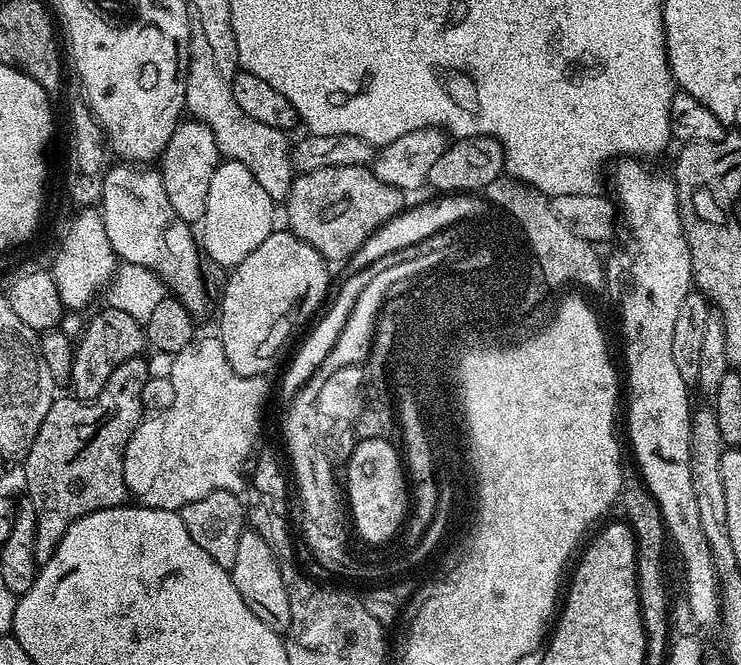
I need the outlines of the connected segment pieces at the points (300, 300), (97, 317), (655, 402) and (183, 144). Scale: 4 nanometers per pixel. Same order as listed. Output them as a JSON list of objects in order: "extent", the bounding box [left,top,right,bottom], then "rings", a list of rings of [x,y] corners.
[{"extent":[218,230,329,376],"rings":[[[274,230],[268,235],[266,242],[258,246],[258,250],[246,254],[246,258],[242,258],[242,262],[227,273],[228,281],[225,282],[224,293],[220,296],[218,338],[222,342],[222,350],[226,350],[226,358],[230,358],[230,366],[243,376],[268,374],[268,371],[279,362],[280,355],[283,354],[284,347],[292,336],[292,327],[295,326],[296,319],[299,316],[315,317],[329,295],[329,261],[325,260],[318,250],[314,250],[314,246],[310,246],[290,230],[283,231]]]},{"extent":[70,306,146,400],"rings":[[[105,306],[101,312],[92,316],[92,321],[84,328],[80,340],[75,341],[74,366],[72,367],[72,379],[70,381],[71,395],[77,400],[93,400],[102,394],[102,386],[130,358],[141,355],[146,348],[146,332],[141,321],[130,318],[126,310],[118,310],[111,306]]]},{"extent":[606,158,720,624],"rings":[[[621,158],[615,163],[611,165],[612,168],[612,188],[616,191],[616,196],[614,195],[615,203],[618,205],[618,212],[619,215],[622,217],[622,228],[628,231],[628,237],[625,238],[624,241],[620,244],[620,249],[617,250],[616,253],[613,254],[612,257],[607,257],[606,260],[606,292],[609,292],[610,295],[616,299],[616,304],[620,307],[620,328],[624,331],[624,360],[628,363],[628,388],[626,384],[626,396],[628,392],[628,440],[632,443],[632,452],[636,455],[636,464],[640,469],[638,469],[638,475],[644,485],[647,488],[648,493],[653,496],[653,498],[658,502],[658,506],[662,510],[662,518],[664,519],[664,527],[666,529],[667,535],[670,537],[671,543],[672,540],[676,543],[676,548],[680,551],[680,560],[684,563],[684,584],[688,587],[688,608],[692,611],[692,616],[696,620],[701,620],[704,624],[716,624],[720,618],[720,577],[716,575],[716,562],[712,559],[712,551],[710,550],[710,546],[706,542],[706,534],[702,534],[702,522],[698,520],[698,502],[694,502],[694,482],[690,482],[690,426],[692,425],[692,413],[693,409],[691,407],[687,408],[684,403],[688,400],[688,392],[690,392],[690,386],[685,380],[682,378],[682,374],[678,374],[678,366],[674,363],[674,321],[678,319],[678,310],[682,307],[682,298],[686,298],[686,294],[688,292],[693,291],[694,288],[694,281],[692,278],[692,259],[690,258],[690,246],[688,245],[688,239],[686,238],[686,234],[684,233],[684,227],[682,226],[682,222],[680,221],[680,207],[678,206],[678,194],[676,193],[676,181],[673,179],[671,175],[668,176],[664,172],[659,172],[656,168],[651,168],[651,163],[645,162],[643,159],[640,158]]]},{"extent":[158,118,222,226],"rings":[[[195,118],[181,119],[159,161],[158,171],[166,186],[166,198],[170,198],[170,206],[174,206],[174,214],[178,214],[178,218],[185,220],[188,225],[196,226],[203,221],[206,214],[206,194],[210,194],[210,178],[214,178],[214,170],[221,162],[222,157],[214,142],[214,134],[210,126]]]}]

